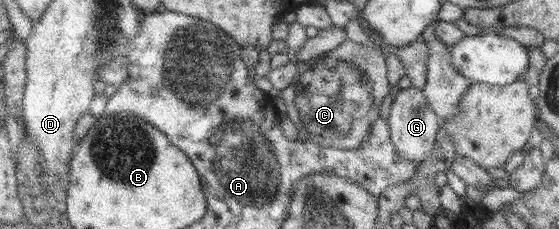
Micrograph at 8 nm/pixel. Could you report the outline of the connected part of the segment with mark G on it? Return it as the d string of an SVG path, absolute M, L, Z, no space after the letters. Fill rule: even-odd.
M413 85L410 88L400 89L395 97L389 115L392 135L399 150L404 154L404 159L414 161L418 167L434 153L436 142L439 141L439 131L442 128L441 117L430 105L424 90Z

